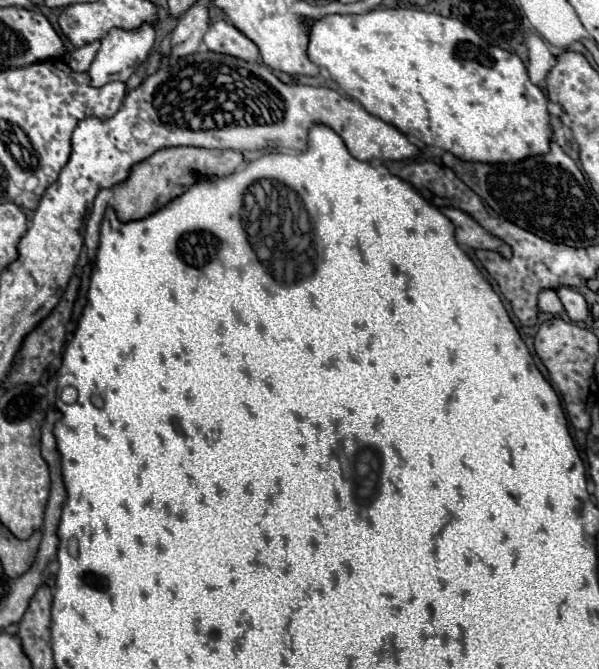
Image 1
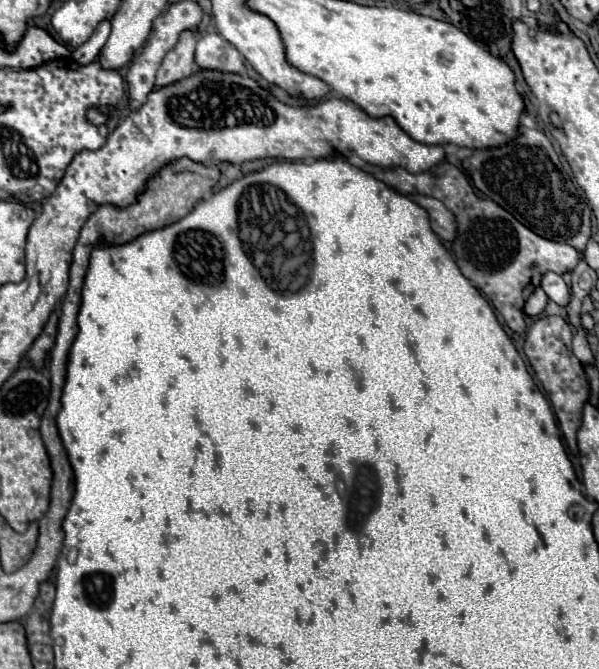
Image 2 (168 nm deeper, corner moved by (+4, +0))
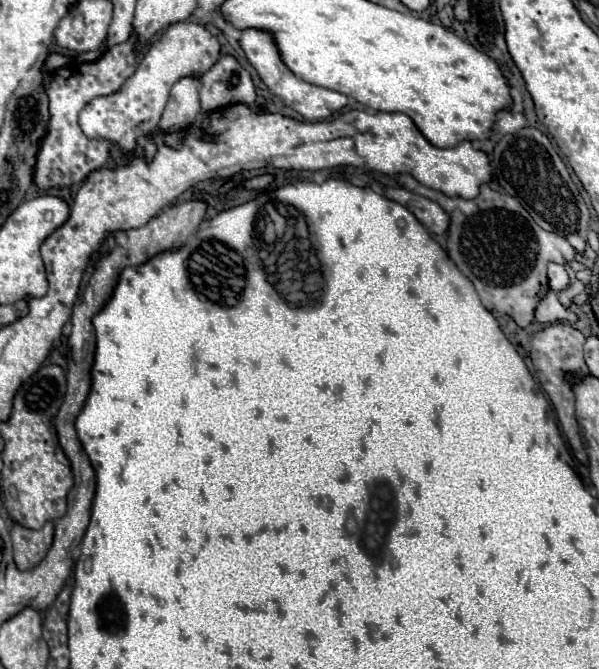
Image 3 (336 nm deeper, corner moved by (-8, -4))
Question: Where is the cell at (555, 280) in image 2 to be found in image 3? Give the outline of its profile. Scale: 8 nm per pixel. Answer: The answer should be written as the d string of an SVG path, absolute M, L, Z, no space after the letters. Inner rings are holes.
M550 263L548 265L548 279L550 279L550 289L552 291L562 291L562 289L568 287L568 273L566 273L564 265Z

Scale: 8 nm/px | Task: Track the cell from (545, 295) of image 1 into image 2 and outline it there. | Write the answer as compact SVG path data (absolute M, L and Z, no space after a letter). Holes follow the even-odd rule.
M536 289L532 297L528 297L524 311L528 317L538 317L546 309L546 305L548 305L548 295L542 289Z

